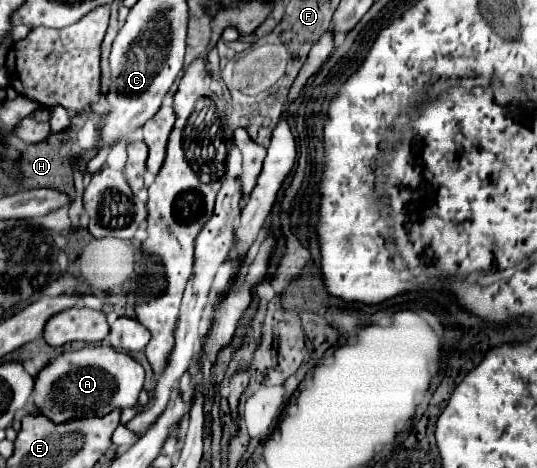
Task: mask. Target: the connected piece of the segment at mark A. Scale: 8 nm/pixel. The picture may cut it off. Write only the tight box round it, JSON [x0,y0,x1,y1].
[25,346,145,424]

